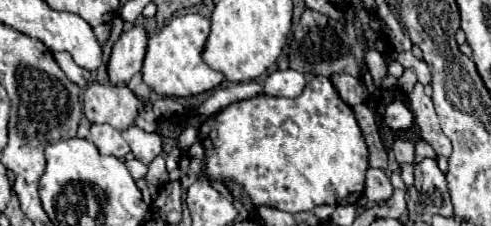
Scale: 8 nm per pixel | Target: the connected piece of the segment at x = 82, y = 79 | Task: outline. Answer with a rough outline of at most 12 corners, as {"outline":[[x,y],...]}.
{"outline":[[65,51],[53,53],[73,83],[85,87],[91,73],[71,61]]}

